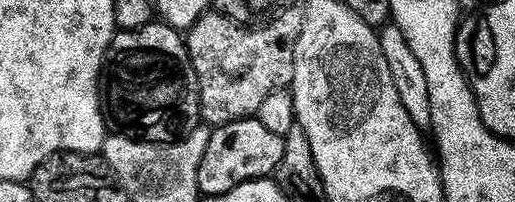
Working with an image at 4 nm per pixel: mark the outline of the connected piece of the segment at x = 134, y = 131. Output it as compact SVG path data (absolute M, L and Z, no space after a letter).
M151 21L131 31L115 30L102 61L100 95L103 112L122 126L119 128L129 129L128 133L133 139L144 139L147 143L175 143L200 123L198 78L186 48L186 40L178 29L163 21Z

